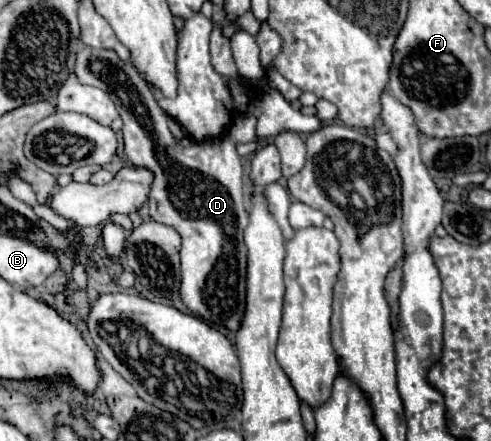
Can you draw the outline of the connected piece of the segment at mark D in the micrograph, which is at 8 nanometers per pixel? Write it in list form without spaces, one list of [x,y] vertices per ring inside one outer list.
[[[82,47],[76,55],[74,73],[80,83],[100,87],[112,97],[124,121],[122,135],[128,161],[136,167],[148,167],[156,175],[148,201],[150,217],[174,227],[182,237],[182,301],[198,317],[236,331],[246,297],[242,231],[248,223],[248,213],[242,195],[242,165],[234,143],[254,141],[256,117],[238,115],[228,131],[228,139],[204,141],[196,143],[196,149],[186,149],[170,133],[168,115],[156,103],[150,87],[114,51]]]

